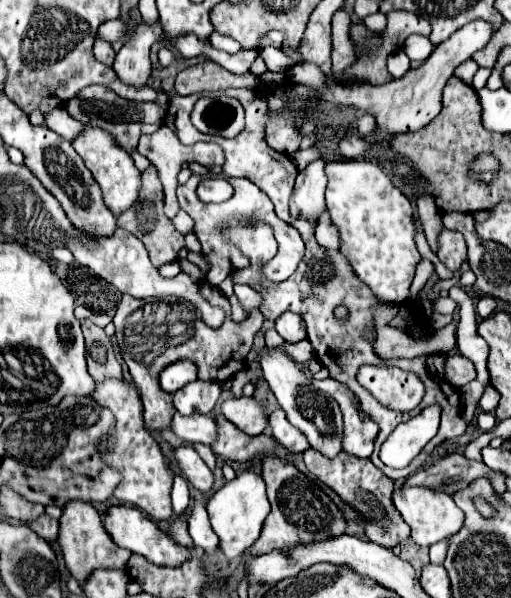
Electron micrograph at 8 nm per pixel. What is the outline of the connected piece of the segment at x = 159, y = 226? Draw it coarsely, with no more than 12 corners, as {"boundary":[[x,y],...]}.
{"boundary":[[152,164],[118,226],[144,242],[156,268],[178,260],[184,236],[164,214]]}

